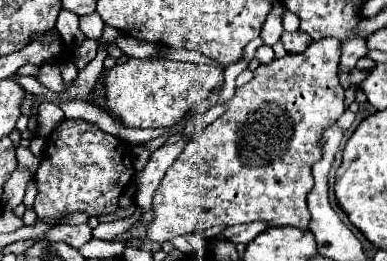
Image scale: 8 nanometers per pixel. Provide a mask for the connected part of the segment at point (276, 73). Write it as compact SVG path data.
M339 39L313 41L299 55L285 55L273 63L259 65L255 77L239 87L227 101L227 111L191 139L175 163L167 169L155 197L155 219L147 229L151 241L163 243L177 235L203 231L209 227L229 227L237 223L267 221L271 227L297 227L309 231L311 213L307 213L307 195L313 189L311 167L321 159L323 133L343 113L345 91L339 85L337 65L341 57Z

